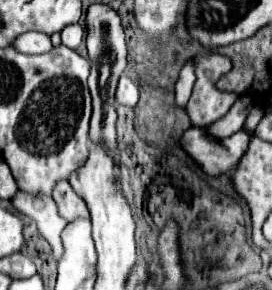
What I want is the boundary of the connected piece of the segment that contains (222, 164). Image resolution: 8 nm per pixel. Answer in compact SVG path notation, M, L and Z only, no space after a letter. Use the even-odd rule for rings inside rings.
M192 126L184 132L182 146L206 174L216 176L232 170L240 162L240 158L248 150L248 142L252 140L252 136L252 132L242 128L224 140L216 140L206 132L206 128Z

